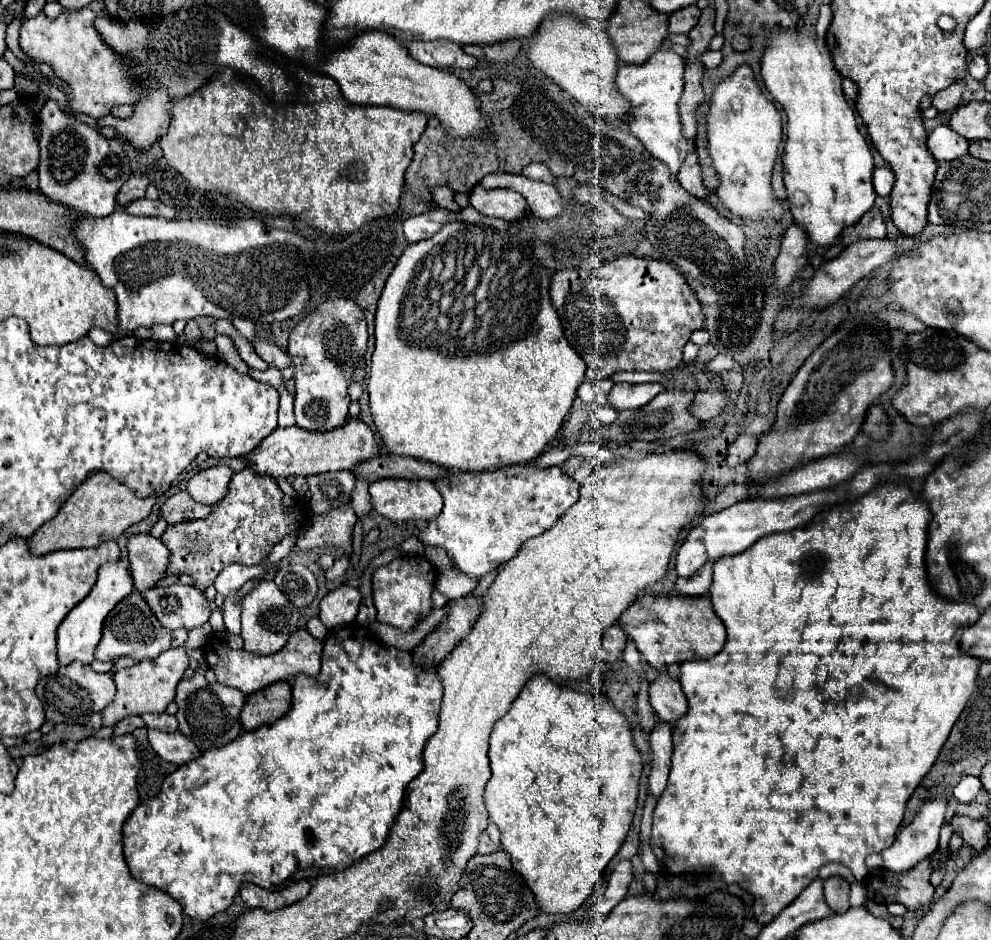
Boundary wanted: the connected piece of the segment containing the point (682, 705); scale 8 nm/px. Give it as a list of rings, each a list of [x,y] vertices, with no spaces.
[[[669,675],[657,677],[649,687],[649,703],[653,711],[659,715],[661,721],[677,723],[685,711],[687,711],[687,699],[681,691],[681,685],[677,679],[671,679]]]

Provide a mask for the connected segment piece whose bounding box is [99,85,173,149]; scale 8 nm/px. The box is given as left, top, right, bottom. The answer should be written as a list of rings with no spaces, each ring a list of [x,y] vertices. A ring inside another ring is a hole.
[[[159,85],[153,89],[147,97],[143,97],[137,105],[131,117],[117,119],[113,115],[99,121],[99,125],[109,125],[117,129],[121,135],[127,137],[127,141],[137,149],[147,149],[151,143],[155,143],[163,131],[167,129],[171,121],[171,97],[165,85]]]

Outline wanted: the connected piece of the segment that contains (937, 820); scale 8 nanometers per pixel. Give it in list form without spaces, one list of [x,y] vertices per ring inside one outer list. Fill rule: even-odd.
[[[943,793],[941,797],[937,797],[933,801],[923,803],[923,807],[915,815],[915,819],[907,827],[903,827],[899,831],[895,843],[881,853],[883,867],[889,869],[889,871],[895,871],[895,873],[901,873],[903,869],[911,869],[913,865],[917,865],[917,861],[933,855],[937,851],[937,847],[939,847],[939,831],[941,831],[941,827],[945,823],[947,811],[949,811],[949,795],[947,793]]]

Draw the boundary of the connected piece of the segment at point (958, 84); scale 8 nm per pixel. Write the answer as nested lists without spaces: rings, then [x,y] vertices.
[[[955,81],[955,83],[951,83],[947,89],[943,89],[941,93],[937,93],[935,97],[933,97],[933,107],[937,109],[937,111],[953,111],[953,109],[957,109],[959,107],[959,103],[961,103],[961,95],[963,95],[963,91],[965,91],[965,81]]]

